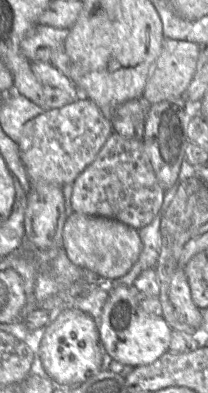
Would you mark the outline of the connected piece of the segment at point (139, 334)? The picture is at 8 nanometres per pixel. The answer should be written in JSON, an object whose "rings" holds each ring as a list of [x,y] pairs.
{"rings":[[[118,285],[110,291],[98,321],[98,332],[102,348],[113,360],[125,365],[138,367],[153,363],[169,350],[172,329],[163,316],[145,312],[136,302],[135,295],[136,289],[125,285]]]}

